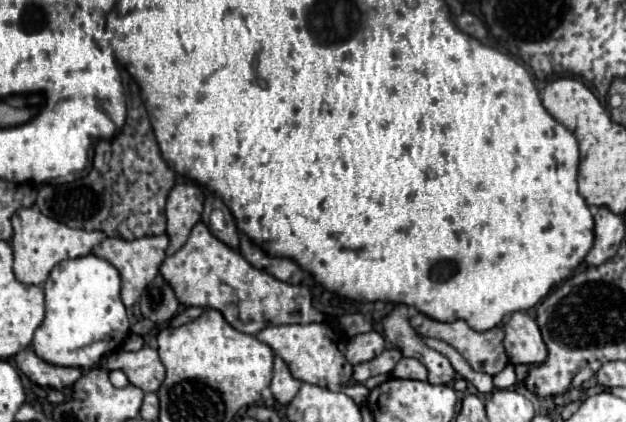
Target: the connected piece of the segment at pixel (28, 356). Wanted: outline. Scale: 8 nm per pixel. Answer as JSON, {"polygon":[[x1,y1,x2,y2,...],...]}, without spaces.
{"polygon":[[26,349,22,353,18,353,16,365,20,367,20,371,36,385,42,388,54,388,63,390,72,387,82,375,82,369,76,367,58,367,58,365,50,365,46,361,42,361,34,351]]}

